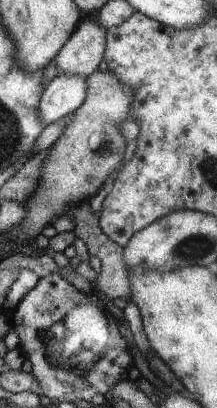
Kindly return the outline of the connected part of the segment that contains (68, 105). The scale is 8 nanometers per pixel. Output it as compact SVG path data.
M58 73L48 82L40 102L46 126L80 108L87 99L86 79L82 75Z

